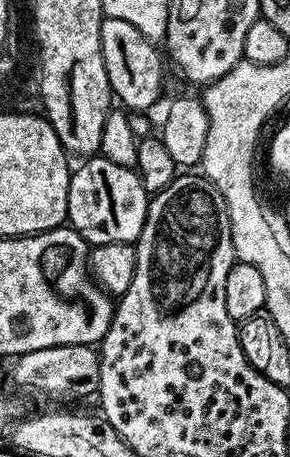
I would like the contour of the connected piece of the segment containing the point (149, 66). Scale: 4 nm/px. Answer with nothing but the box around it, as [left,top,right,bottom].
[101,17,164,111]

